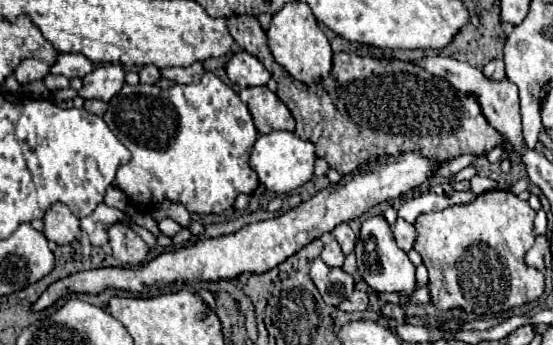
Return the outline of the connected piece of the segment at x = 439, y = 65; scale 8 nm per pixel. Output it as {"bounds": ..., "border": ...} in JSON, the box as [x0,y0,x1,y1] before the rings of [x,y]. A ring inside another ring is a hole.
{"bounds":[414,55,522,135],"border":[[[432,55],[432,57],[420,57],[414,61],[416,65],[420,65],[422,69],[426,69],[428,73],[446,79],[454,89],[462,91],[462,93],[472,93],[476,97],[476,101],[480,103],[484,117],[488,119],[488,123],[500,131],[502,135],[522,135],[522,125],[520,125],[520,103],[518,103],[518,91],[516,85],[508,79],[502,81],[490,81],[482,75],[480,69],[456,61],[452,57],[444,57],[444,55]]]}

